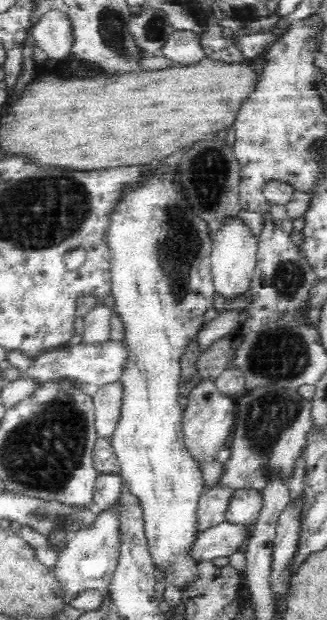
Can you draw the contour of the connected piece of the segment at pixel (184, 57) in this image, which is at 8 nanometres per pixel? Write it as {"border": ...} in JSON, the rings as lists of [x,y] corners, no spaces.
{"border":[[[173,29],[172,33],[164,39],[160,54],[182,66],[198,63],[205,58],[196,34],[190,30],[180,29]]]}

